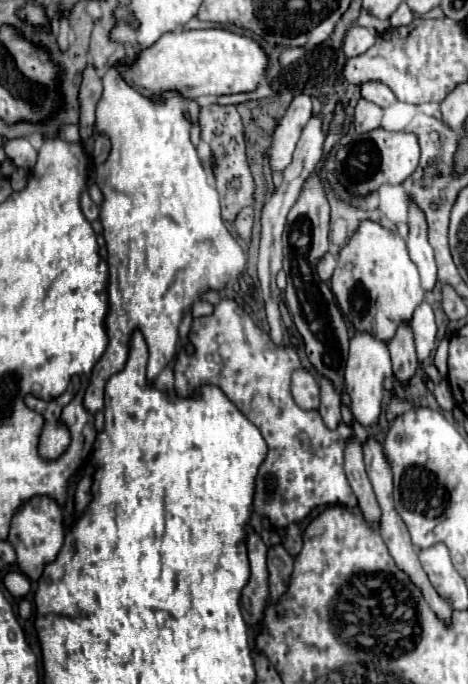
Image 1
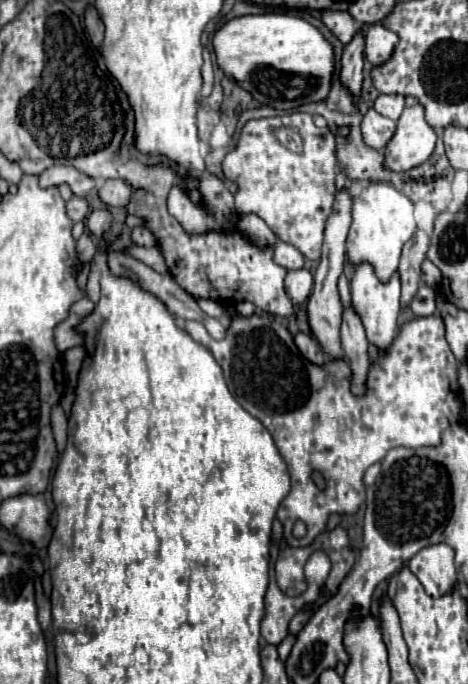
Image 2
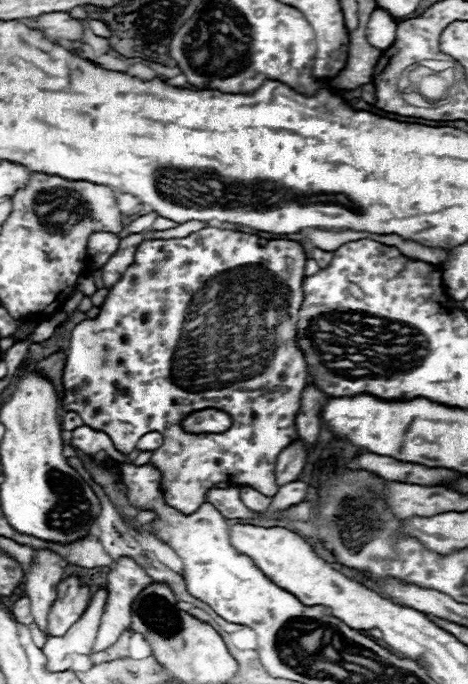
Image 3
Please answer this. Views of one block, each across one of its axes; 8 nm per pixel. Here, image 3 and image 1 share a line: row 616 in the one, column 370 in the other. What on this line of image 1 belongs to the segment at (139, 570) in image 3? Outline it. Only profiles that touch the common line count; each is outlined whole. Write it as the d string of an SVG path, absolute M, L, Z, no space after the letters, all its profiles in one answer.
M364 98L358 100L356 110L354 110L354 128L358 134L370 132L380 126L382 120L382 108L376 106L374 102L368 102Z

